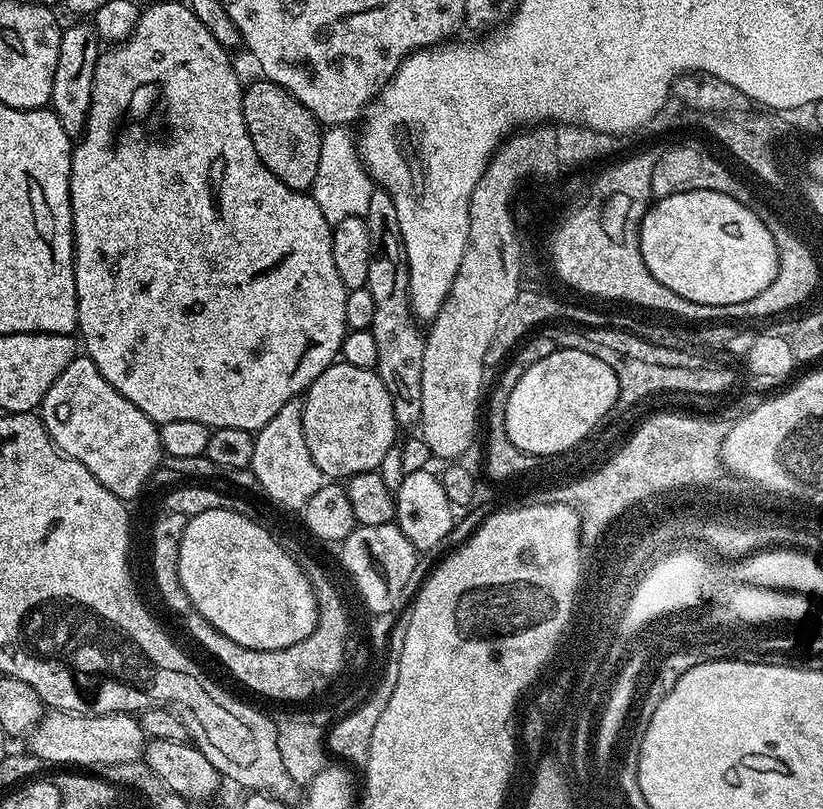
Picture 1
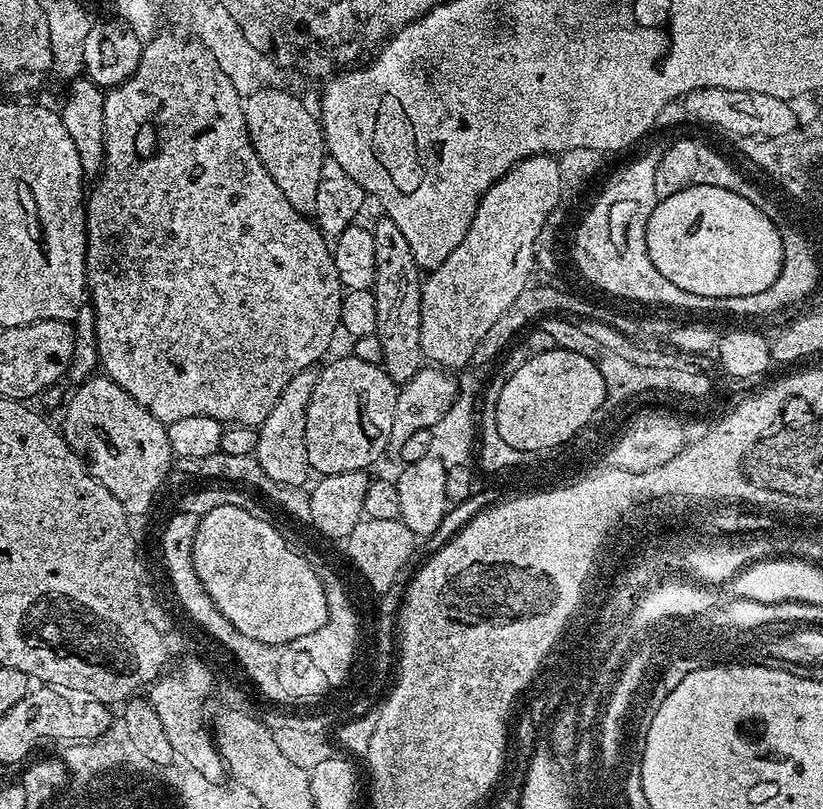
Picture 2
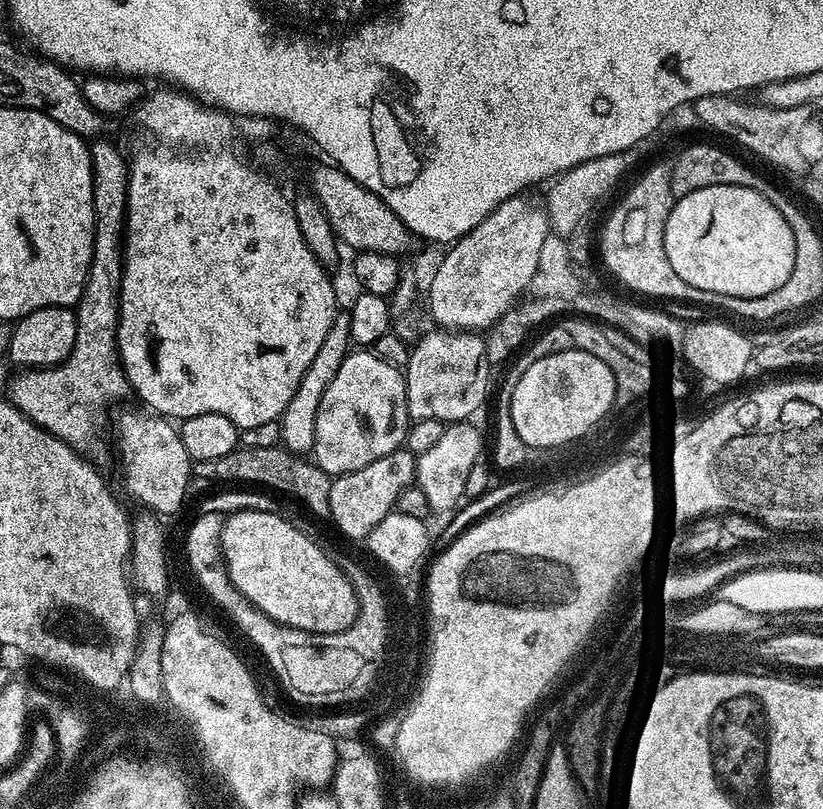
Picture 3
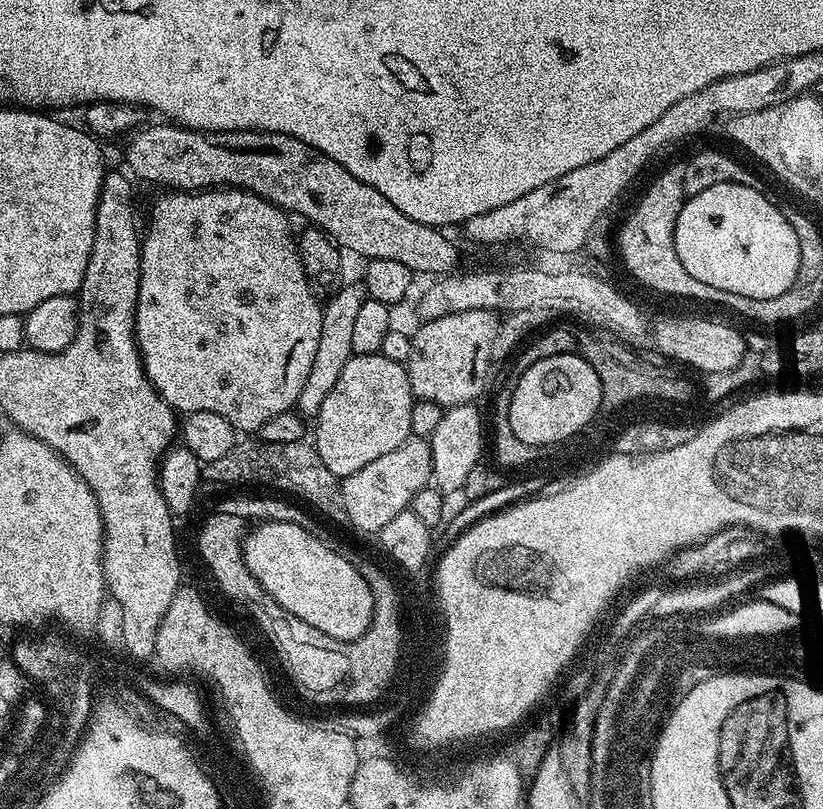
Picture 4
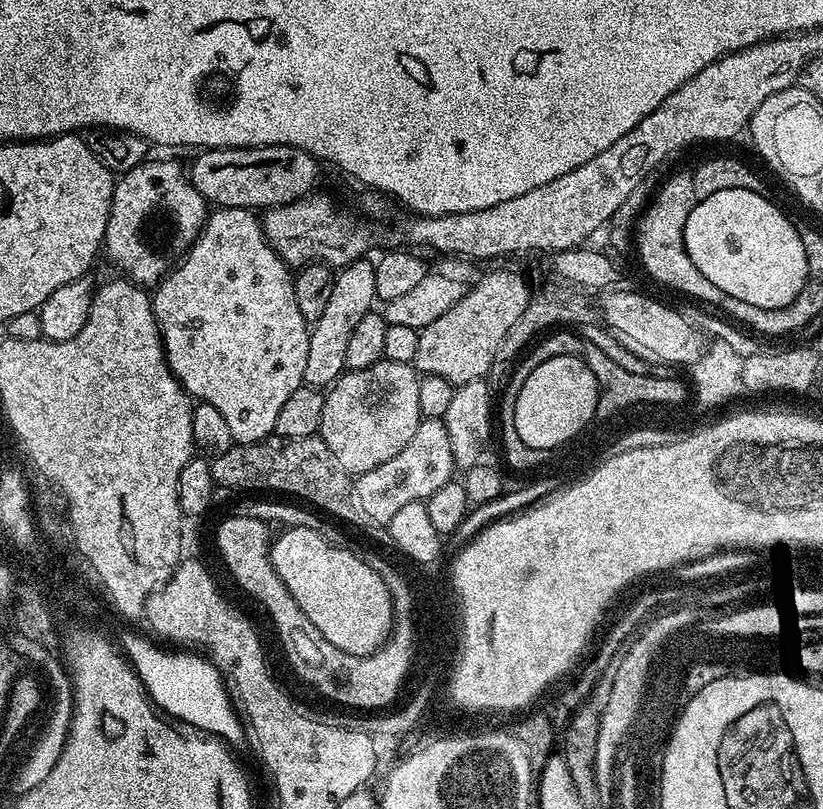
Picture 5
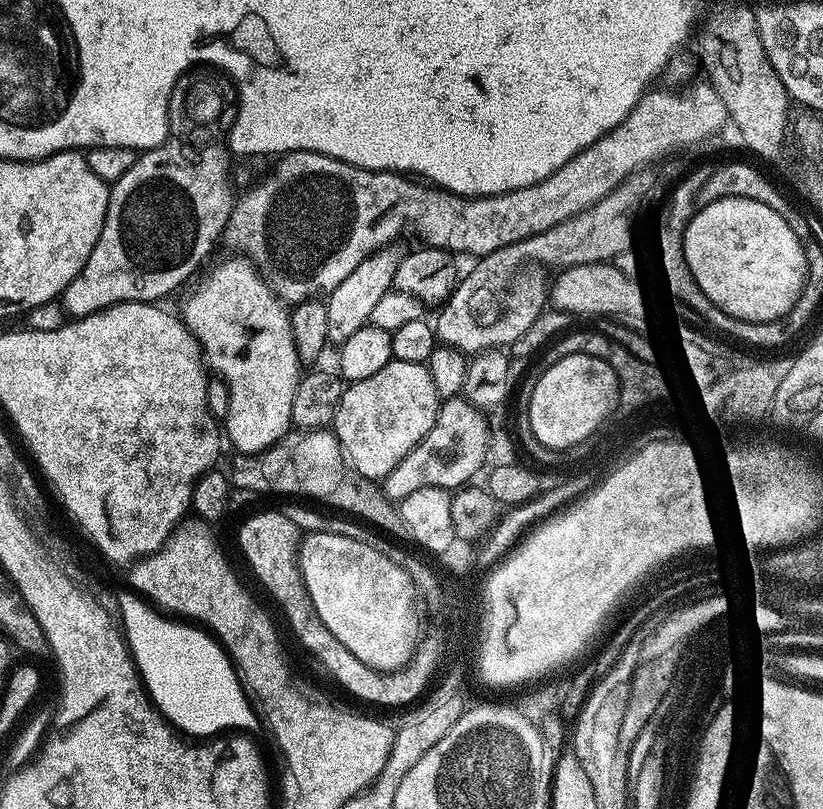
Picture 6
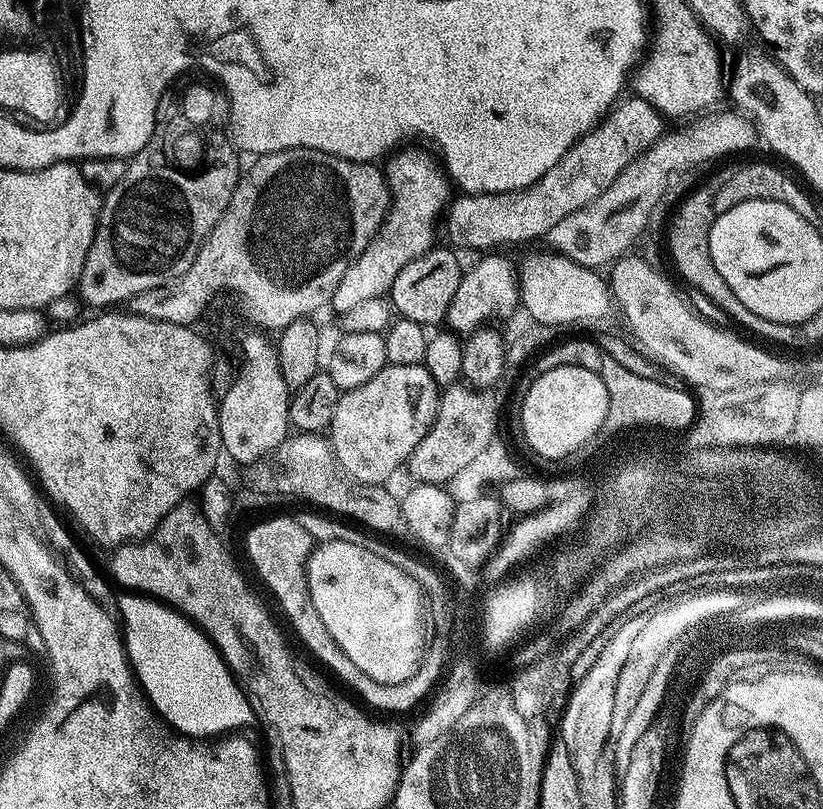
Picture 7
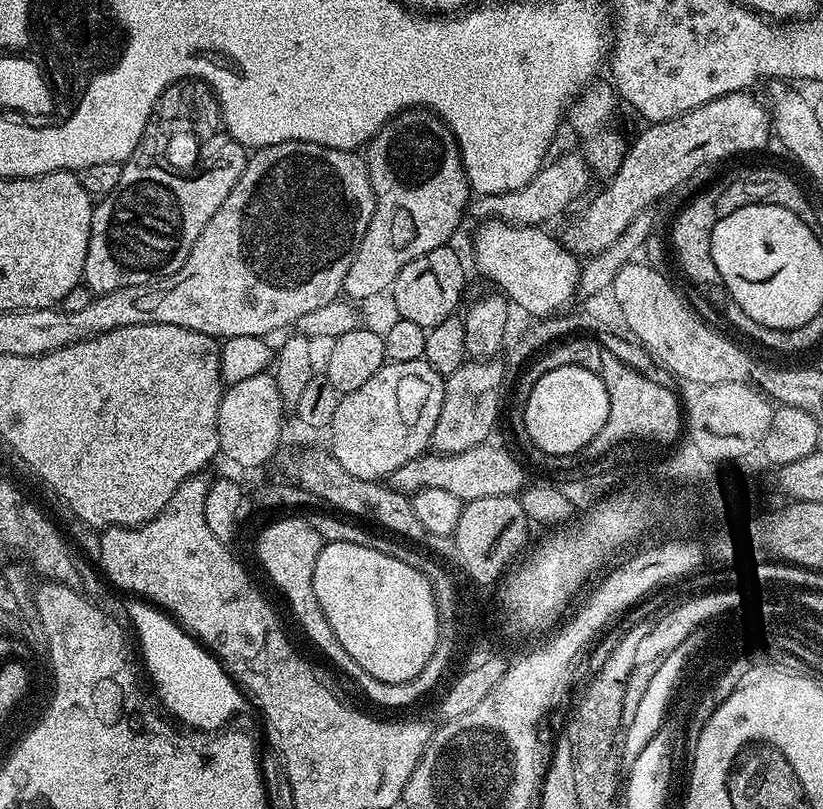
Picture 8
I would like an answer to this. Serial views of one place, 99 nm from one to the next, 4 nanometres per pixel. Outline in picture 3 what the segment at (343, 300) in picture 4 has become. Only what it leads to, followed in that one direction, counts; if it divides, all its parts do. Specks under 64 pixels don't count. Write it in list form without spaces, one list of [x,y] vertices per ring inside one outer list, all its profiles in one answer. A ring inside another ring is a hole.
[[[346,314],[337,315],[335,322],[332,323],[326,334],[326,339],[322,342],[322,346],[318,346],[318,354],[314,354],[314,362],[310,362],[298,390],[294,390],[294,396],[290,398],[283,416],[278,421],[280,440],[288,451],[297,454],[311,453],[318,402],[322,402],[322,394],[326,394],[326,386],[330,386],[334,374],[338,374],[338,366],[342,366],[342,362],[347,358],[351,344],[350,318]]]

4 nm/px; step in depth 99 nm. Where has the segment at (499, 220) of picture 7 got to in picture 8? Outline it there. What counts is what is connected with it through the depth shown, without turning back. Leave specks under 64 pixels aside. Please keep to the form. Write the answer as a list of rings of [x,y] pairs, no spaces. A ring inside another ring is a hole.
[[[583,155],[560,156],[556,161],[545,163],[536,173],[536,177],[525,188],[513,192],[503,192],[497,196],[481,195],[470,204],[471,215],[477,216],[477,221],[483,222],[489,218],[504,220],[507,224],[531,224],[533,226],[547,225],[547,220],[560,216],[588,188],[590,169]]]

